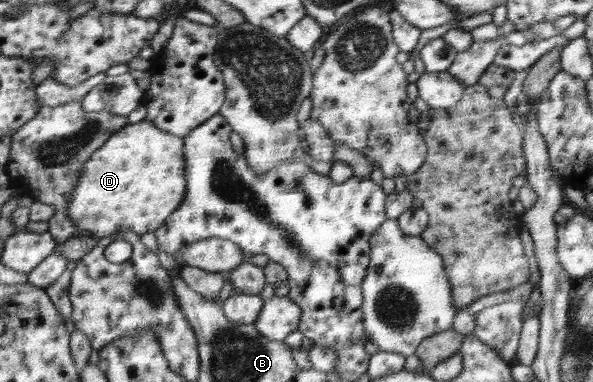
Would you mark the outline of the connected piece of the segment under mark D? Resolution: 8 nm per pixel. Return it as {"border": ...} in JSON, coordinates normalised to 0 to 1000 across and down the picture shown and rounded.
{"border":[[[251,317],[218,325],[194,346],[147,416],[120,505],[111,563],[132,605],[177,620],[204,605],[234,613],[278,592],[314,516],[312,366]]]}

